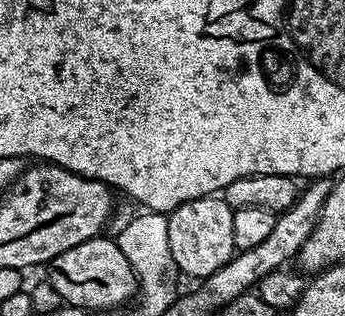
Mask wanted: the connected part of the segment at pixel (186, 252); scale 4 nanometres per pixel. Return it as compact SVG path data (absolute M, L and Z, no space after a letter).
M224 196L200 197L184 201L168 214L167 243L171 247L171 259L176 272L204 280L219 271L235 255L235 231L231 231L233 209L225 202Z

